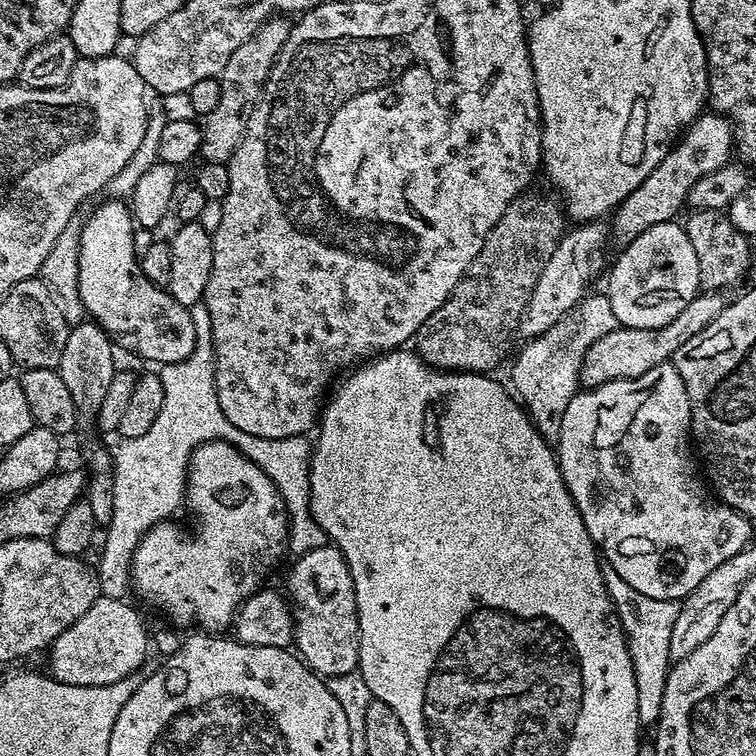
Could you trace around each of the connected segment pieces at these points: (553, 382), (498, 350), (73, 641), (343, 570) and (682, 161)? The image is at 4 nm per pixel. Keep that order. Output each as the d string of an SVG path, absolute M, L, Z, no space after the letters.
M585 295L568 315L563 316L553 328L546 330L546 334L527 341L512 364L511 387L532 417L532 424L538 434L542 434L549 442L560 439L566 406L570 406L570 398L574 398L581 387L580 370L584 366L586 350L590 350L598 338L610 334L618 327L607 295L592 295Z
M521 191L520 195L512 199L510 206L506 206L506 214L502 214L494 230L490 230L478 258L474 258L472 265L464 272L464 277L454 286L452 295L417 330L414 337L415 351L430 367L446 372L488 374L493 371L491 368L496 368L503 362L504 351L507 350L512 335L517 335L520 319L530 302L530 294L542 274L542 266L550 262L550 254L554 254L566 231L565 217L556 213L555 202L547 200L540 192L532 191Z
M97 596L94 606L90 606L90 610L86 610L86 614L82 614L82 618L78 618L70 627L62 630L62 634L58 634L58 638L47 649L47 675L70 686L110 686L122 678L139 673L148 650L150 652L150 628L144 625L139 614L128 603L127 599Z
M334 546L310 550L295 557L296 565L288 576L287 599L294 621L294 648L301 660L321 678L350 674L360 662L360 615L356 605L356 591L348 563Z
M701 114L683 129L682 135L673 144L672 148L650 170L646 182L632 191L626 199L611 213L612 228L610 224L610 236L620 243L620 246L627 246L638 238L650 226L667 224L675 221L676 211L685 207L688 194L694 182L706 174L714 174L714 170L723 168L729 163L734 152L734 129L732 121L727 116L719 114Z

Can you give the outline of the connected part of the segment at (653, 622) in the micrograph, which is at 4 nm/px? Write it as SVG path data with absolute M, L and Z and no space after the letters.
M610 567L604 568L604 585L620 620L620 628L628 643L630 662L634 666L634 686L638 686L638 718L641 725L655 725L662 710L662 694L666 694L668 669L673 663L670 658L670 633L674 631L680 605L675 600L646 598L646 594L638 594L630 582L623 580L618 570Z

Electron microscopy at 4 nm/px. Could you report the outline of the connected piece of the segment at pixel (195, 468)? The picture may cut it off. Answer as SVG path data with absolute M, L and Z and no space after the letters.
M211 440L192 452L188 459L186 504L196 515L196 533L183 536L172 522L155 524L142 542L138 542L138 550L134 550L130 584L146 603L161 608L173 620L173 625L196 620L200 627L197 629L208 634L220 634L227 624L229 627L235 621L240 603L261 587L264 571L274 567L280 555L285 555L288 512L279 490L274 482L270 482L268 475L225 440Z

